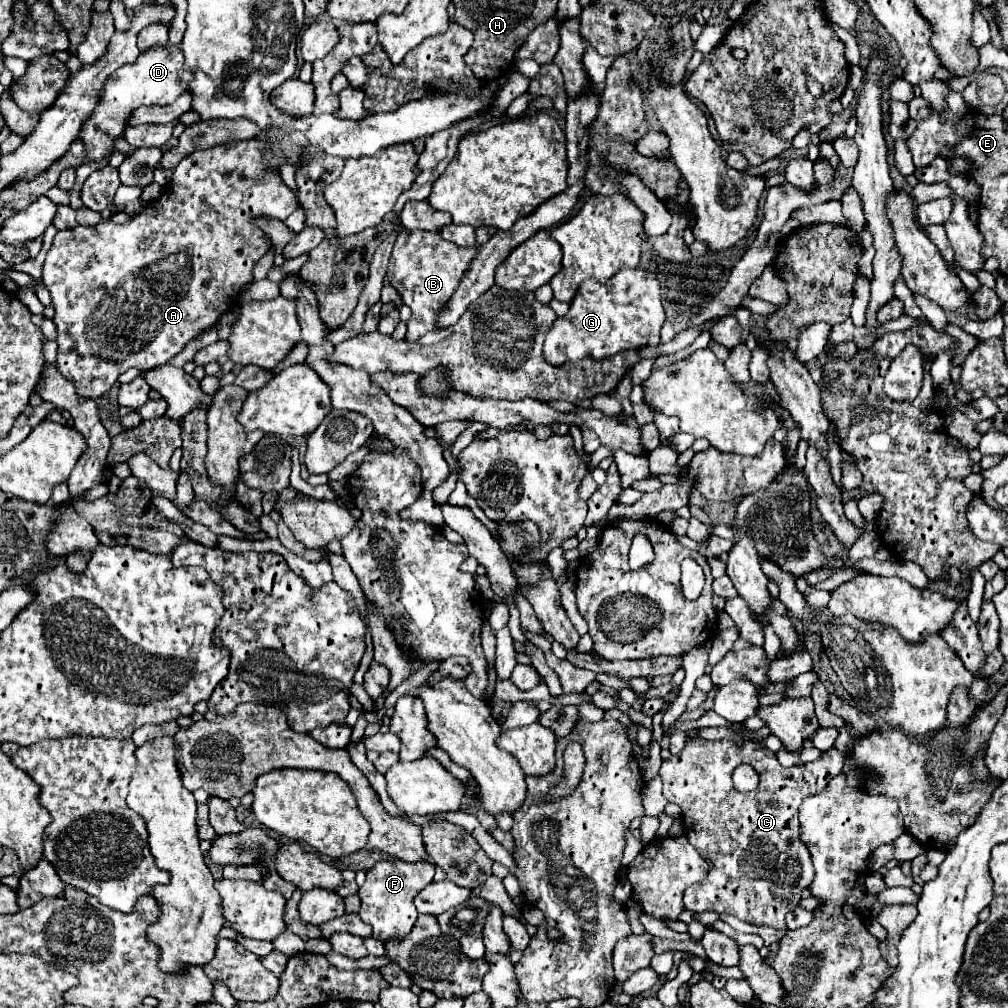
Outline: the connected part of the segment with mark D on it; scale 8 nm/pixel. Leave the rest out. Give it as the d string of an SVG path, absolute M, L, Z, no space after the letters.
M180 44L178 46L154 46L138 56L134 64L122 66L114 72L114 78L106 82L106 90L102 90L102 102L94 108L94 114L86 120L86 126L80 130L80 138L86 144L88 160L100 160L114 152L114 138L120 136L126 128L126 118L132 110L142 106L164 106L176 102L186 90L188 84L194 80L194 72L184 68L184 54Z

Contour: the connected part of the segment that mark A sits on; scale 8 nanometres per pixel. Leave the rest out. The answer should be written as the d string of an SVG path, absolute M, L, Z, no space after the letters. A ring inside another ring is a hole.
M258 138L242 140L242 142L226 142L222 146L212 146L212 148L206 148L206 150L194 150L178 162L178 166L172 172L172 180L164 188L162 196L158 200L146 204L146 208L140 214L132 216L128 224L118 226L112 220L104 220L104 222L100 222L98 226L92 226L92 228L78 226L78 230L62 230L54 236L54 244L52 244L52 248L46 256L46 262L44 262L42 282L48 288L48 292L52 294L52 304L54 304L54 310L56 310L54 324L58 326L58 340L56 340L58 342L58 370L64 378L74 382L74 386L76 386L78 394L82 394L82 398L100 398L104 392L108 392L116 384L118 376L122 372L126 372L128 368L150 370L158 364L168 362L178 352L182 352L184 346L192 338L196 338L204 330L216 326L220 316L238 308L238 298L240 298L242 288L254 280L252 278L254 264L272 246L268 234L258 224L254 224L252 220L258 220L258 218L286 220L298 208L296 192L290 186L286 186L286 182L282 180L278 170L268 166L268 162L270 162L268 154L270 154L270 150L268 150L266 142L264 140L260 142Z

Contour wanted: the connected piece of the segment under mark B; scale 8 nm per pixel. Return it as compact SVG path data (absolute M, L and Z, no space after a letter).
M404 228L398 234L386 278L390 280L392 288L396 288L396 292L402 296L402 302L412 310L412 318L408 322L408 334L406 334L408 342L418 342L426 332L438 328L436 326L438 316L446 308L448 300L454 296L456 288L466 276L476 254L478 254L478 246L472 248L456 246L454 242L444 240L438 232Z

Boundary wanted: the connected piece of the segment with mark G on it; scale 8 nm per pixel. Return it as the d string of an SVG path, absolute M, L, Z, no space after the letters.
M622 268L606 284L598 284L594 278L584 280L580 284L574 300L570 302L568 314L564 318L556 318L552 328L546 334L544 358L548 364L560 368L566 362L576 362L576 360L584 360L584 358L602 360L602 358L620 354L624 350L636 350L636 348L642 348L648 344L658 346L662 324L664 324L664 308L662 308L662 298L660 298L660 282L658 282L656 274L642 270L642 268L636 268L636 270Z

